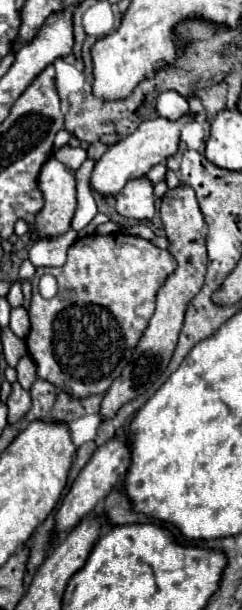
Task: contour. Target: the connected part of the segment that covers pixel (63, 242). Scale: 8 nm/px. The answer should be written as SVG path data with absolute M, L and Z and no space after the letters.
M72 228L54 238L40 238L30 248L30 262L36 268L38 266L46 266L46 268L62 266L66 262L66 252L72 246L72 242L76 242L76 238L78 238L78 232Z

